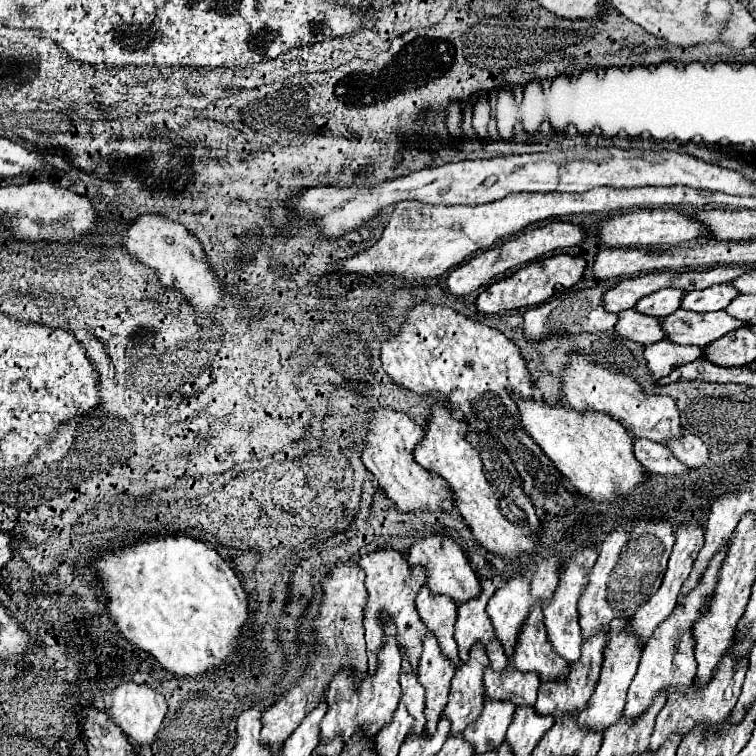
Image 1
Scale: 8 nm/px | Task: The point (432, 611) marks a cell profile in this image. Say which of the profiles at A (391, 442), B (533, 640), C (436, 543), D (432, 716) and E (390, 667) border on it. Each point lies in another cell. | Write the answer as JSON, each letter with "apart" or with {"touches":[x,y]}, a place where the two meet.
{"A":"apart","B":"apart","C":{"touches":[441,594]},"D":{"touches":[441,649]},"E":"apart"}

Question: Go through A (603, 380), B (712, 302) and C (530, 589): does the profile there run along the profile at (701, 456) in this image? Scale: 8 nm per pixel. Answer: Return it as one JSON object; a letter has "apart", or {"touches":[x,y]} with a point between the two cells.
{"A":{"touches":[675,439]},"B":"apart","C":"apart"}

